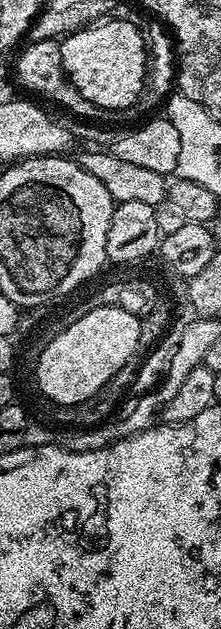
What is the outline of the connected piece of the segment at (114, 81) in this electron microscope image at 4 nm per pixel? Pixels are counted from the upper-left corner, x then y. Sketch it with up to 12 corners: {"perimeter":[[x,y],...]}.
{"perimeter":[[108,18],[59,41],[64,75],[96,108],[130,106],[150,52]]}

